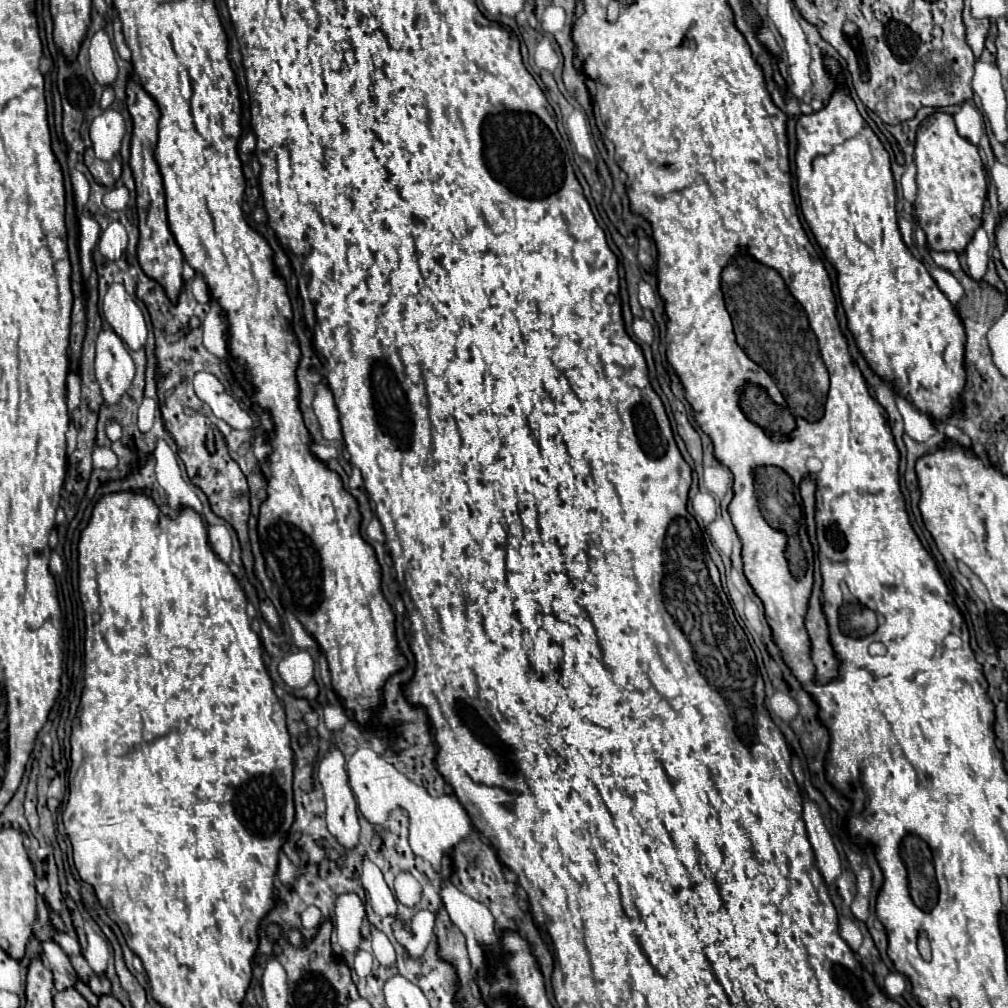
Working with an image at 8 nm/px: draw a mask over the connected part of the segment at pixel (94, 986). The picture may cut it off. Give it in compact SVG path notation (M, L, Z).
M92 976L90 978L90 990L96 994L96 996L104 996L104 994L110 994L110 982L106 976L98 978L98 976Z

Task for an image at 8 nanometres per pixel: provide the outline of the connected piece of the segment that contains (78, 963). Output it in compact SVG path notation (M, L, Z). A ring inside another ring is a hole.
M82 954L78 956L71 956L70 960L79 979L81 979L81 981L83 981L84 983L88 984L89 978L91 977L93 972L84 956Z

